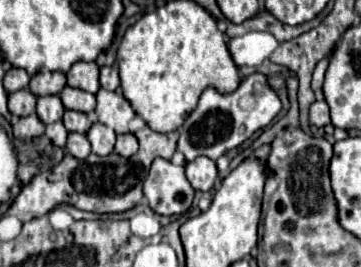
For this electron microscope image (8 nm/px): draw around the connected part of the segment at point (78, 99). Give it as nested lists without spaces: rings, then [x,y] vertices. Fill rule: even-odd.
[[[65,86],[59,96],[61,96],[63,106],[67,110],[77,110],[77,112],[85,112],[85,114],[89,114],[91,110],[95,110],[95,96],[89,94],[89,92],[85,92],[85,90]]]

